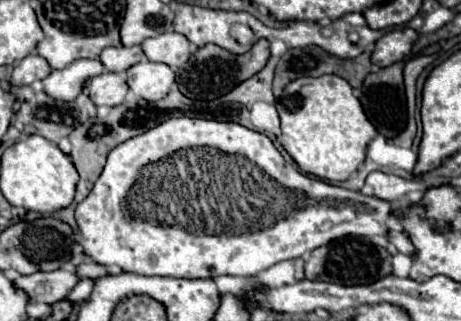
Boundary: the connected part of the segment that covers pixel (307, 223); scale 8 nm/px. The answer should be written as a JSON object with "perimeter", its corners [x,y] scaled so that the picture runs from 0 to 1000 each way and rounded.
{"perimeter":[[[384,364],[362,371],[358,383],[341,389],[336,402],[323,402],[310,421],[284,427],[280,439],[254,452],[232,483],[232,514],[219,539],[219,551],[206,564],[197,601],[180,632],[163,651],[163,688],[171,707],[171,745],[167,757],[180,769],[180,788],[215,819],[215,826],[258,826],[275,850],[319,857],[319,863],[375,863],[375,869],[440,869],[440,863],[471,863],[471,857],[518,857],[518,863],[544,863],[557,857],[588,826],[623,807],[653,801],[666,782],[679,782],[722,745],[748,738],[748,732],[839,732],[844,676],[870,682],[874,651],[848,645],[844,626],[831,626],[822,614],[800,614],[779,595],[757,595],[744,583],[714,576],[688,551],[666,551],[649,539],[640,520],[623,514],[614,483],[597,464],[588,433],[570,414],[557,414],[549,402],[536,402],[518,383],[484,383],[484,377],[449,377],[449,371],[419,371],[419,364]]]}

